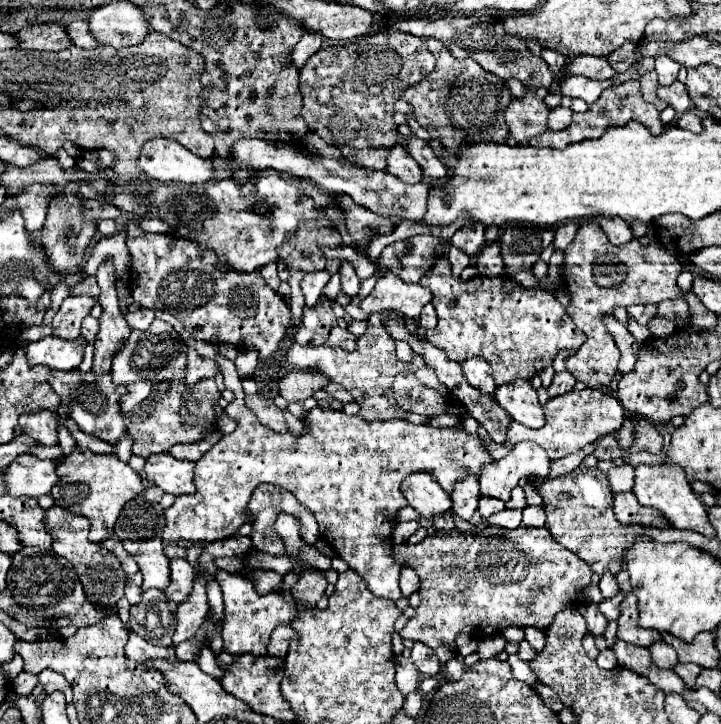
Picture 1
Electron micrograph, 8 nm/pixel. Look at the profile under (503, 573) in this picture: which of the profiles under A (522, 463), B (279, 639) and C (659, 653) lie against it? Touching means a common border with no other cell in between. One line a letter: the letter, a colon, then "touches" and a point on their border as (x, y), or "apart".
A: apart
B: apart
C: apart

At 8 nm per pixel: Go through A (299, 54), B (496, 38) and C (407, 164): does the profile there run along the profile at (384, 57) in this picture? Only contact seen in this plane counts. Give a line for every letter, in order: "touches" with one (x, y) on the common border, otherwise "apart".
A: touches (310, 57)
B: touches (406, 32)
C: touches (388, 155)

